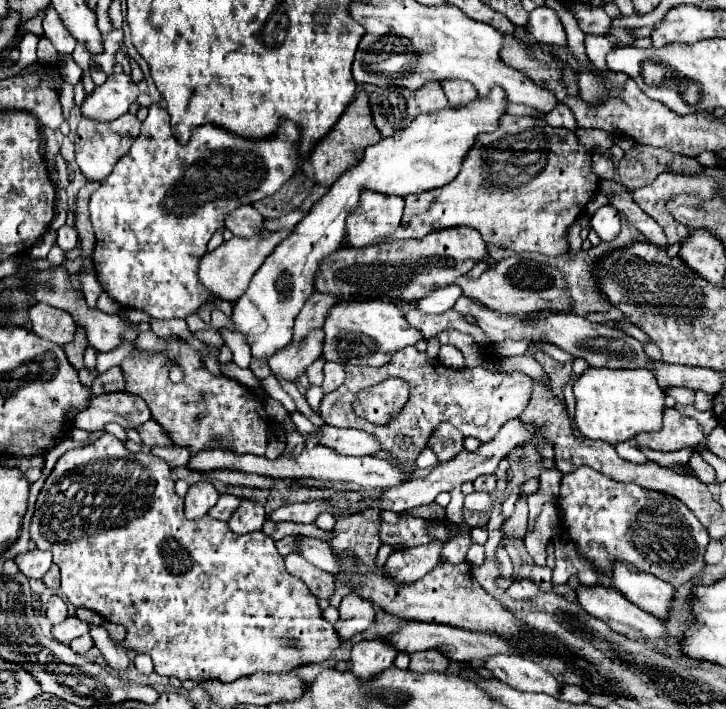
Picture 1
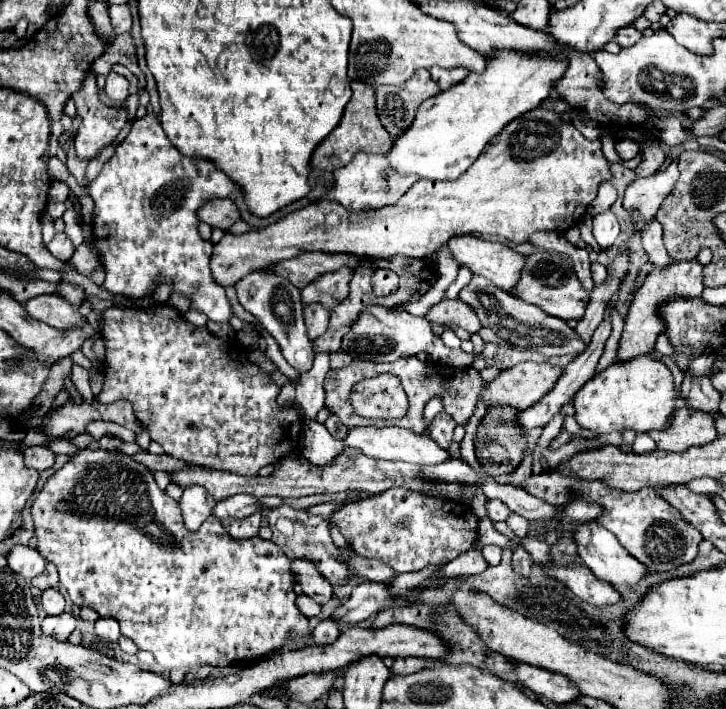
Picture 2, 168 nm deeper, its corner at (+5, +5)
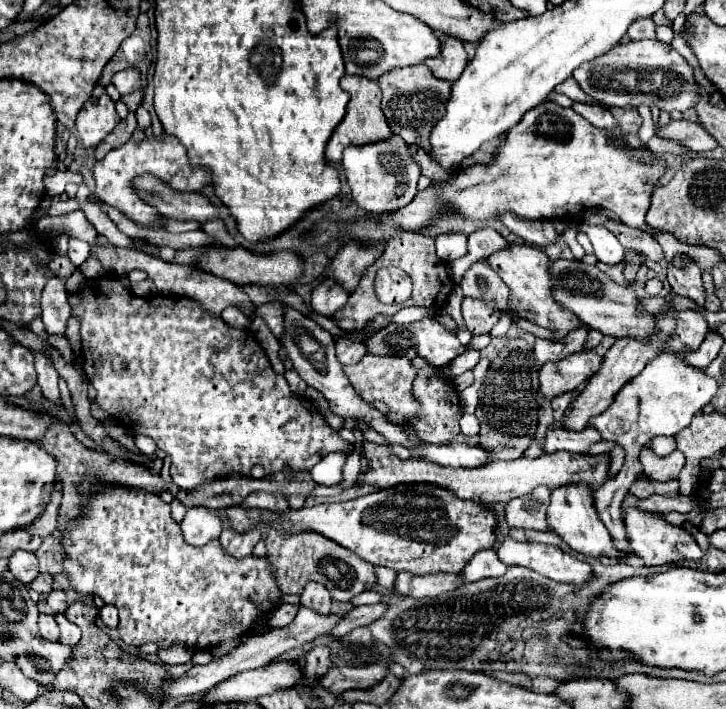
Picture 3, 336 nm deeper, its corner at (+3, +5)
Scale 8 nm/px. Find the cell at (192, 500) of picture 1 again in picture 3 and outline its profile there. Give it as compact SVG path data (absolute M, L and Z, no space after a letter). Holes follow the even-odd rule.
M191 507L181 523L185 543L193 547L203 547L217 539L223 531L223 521L217 511L207 507Z

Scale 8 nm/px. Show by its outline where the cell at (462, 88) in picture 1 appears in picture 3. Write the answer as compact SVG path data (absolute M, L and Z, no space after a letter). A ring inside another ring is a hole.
M441 35L441 51L433 59L425 59L425 65L437 75L439 79L457 81L467 65L467 53L463 49L463 43L459 39L453 39L451 35Z

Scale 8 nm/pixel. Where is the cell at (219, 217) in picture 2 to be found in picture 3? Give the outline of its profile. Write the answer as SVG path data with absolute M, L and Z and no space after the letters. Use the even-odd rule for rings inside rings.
M139 175L133 179L133 187L137 189L137 195L153 205L163 217L199 223L217 219L217 207L213 207L203 195L175 191L153 175Z

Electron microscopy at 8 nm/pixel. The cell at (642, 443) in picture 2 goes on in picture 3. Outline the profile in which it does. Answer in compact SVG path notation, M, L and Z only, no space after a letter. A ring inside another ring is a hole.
M657 437L651 441L651 449L657 453L657 455L669 455L677 449L677 443L675 443L675 437Z

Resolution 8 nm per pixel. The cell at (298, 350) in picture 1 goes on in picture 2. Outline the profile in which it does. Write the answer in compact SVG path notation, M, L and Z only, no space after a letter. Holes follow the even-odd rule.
M311 305L305 309L305 325L311 341L315 341L319 335L327 331L327 323L329 323L329 311L325 307Z

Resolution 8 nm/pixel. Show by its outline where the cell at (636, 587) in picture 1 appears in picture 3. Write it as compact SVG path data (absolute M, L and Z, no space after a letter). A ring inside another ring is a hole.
M571 483L561 485L553 489L551 493L551 505L549 505L549 517L547 517L551 529L575 551L579 551L585 557L609 557L613 561L621 561L623 557L613 547L613 539L607 531L607 527L601 523L595 505L593 505L593 489L589 489L585 483Z

